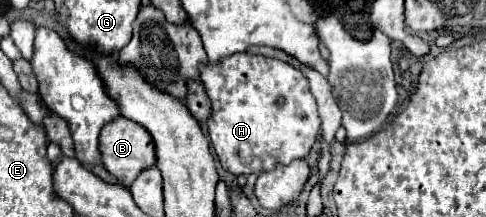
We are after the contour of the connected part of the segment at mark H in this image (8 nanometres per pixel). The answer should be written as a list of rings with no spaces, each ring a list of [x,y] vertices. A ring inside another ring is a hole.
[[[236,53],[218,64],[199,65],[212,114],[206,122],[222,168],[234,176],[260,174],[276,164],[304,158],[320,134],[316,100],[300,70],[276,58]]]

